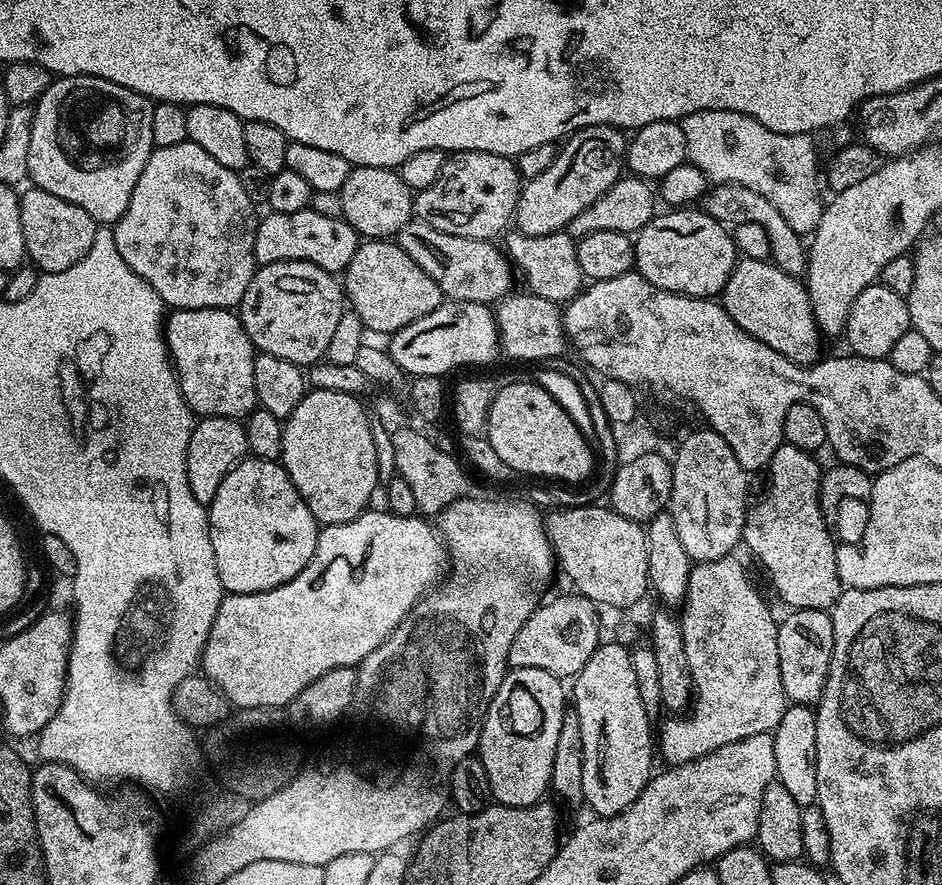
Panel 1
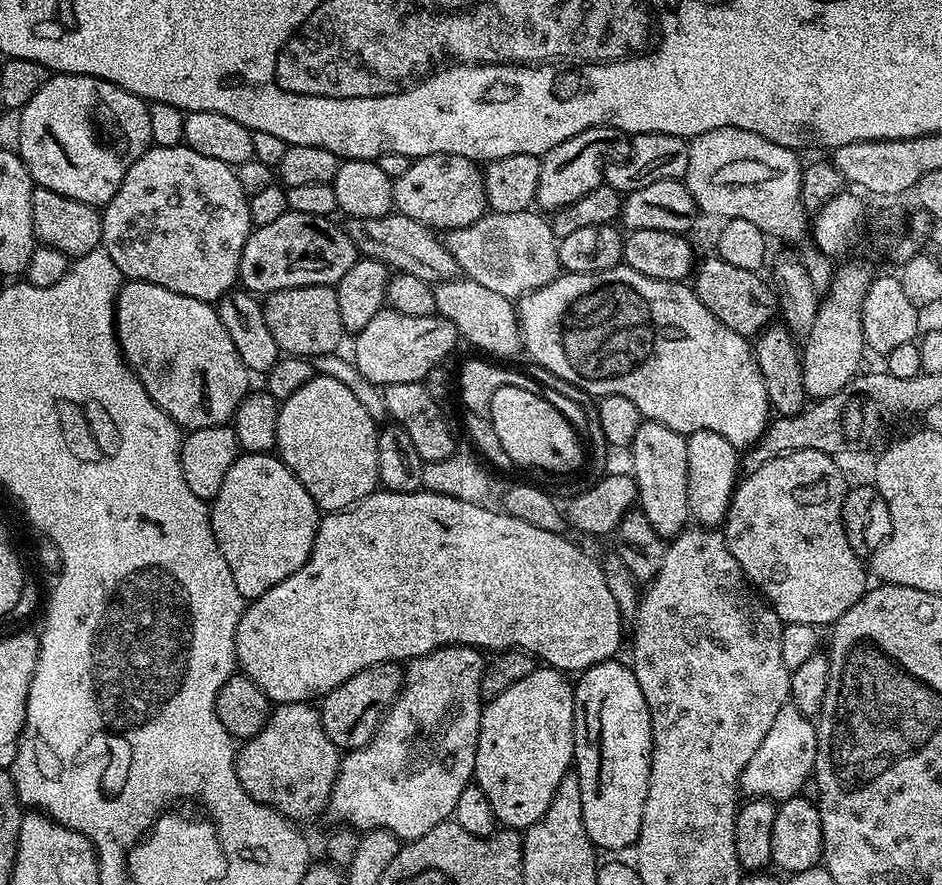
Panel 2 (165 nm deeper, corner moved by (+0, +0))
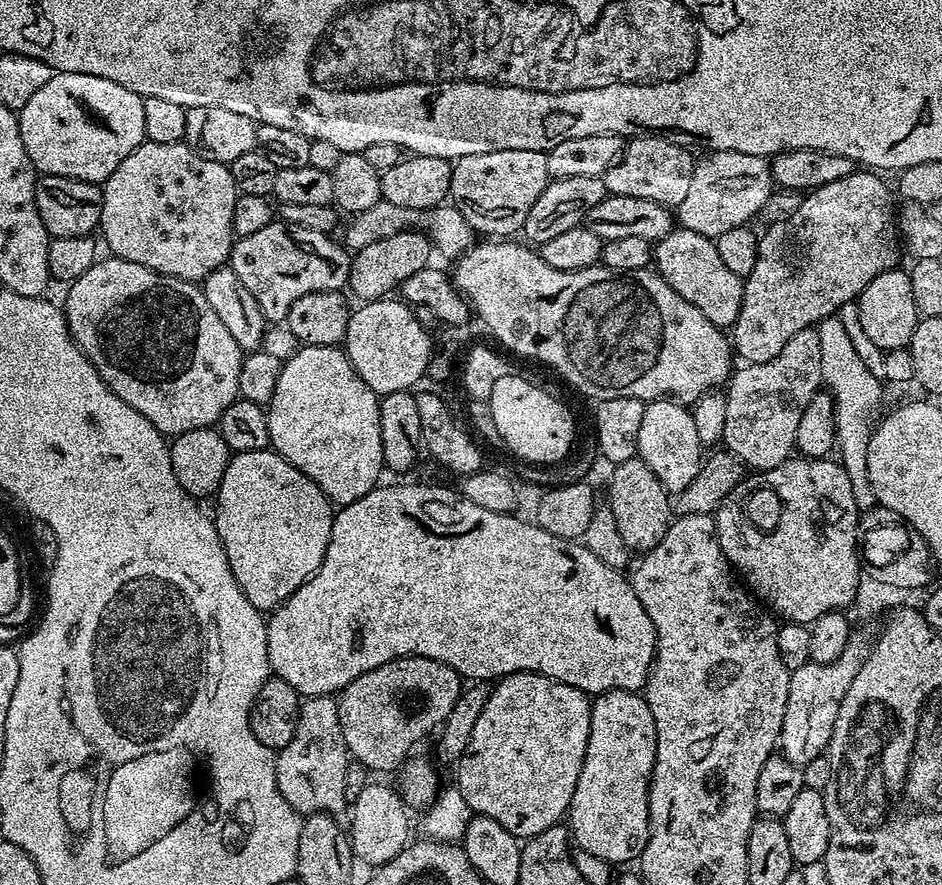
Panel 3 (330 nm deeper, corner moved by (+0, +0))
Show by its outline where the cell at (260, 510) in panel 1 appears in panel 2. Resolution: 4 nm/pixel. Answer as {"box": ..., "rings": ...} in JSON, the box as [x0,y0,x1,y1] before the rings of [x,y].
{"box":[210,452,322,602],"rings":[[[244,452],[226,470],[222,490],[211,501],[210,515],[218,550],[234,574],[234,586],[251,602],[290,578],[312,557],[322,513],[279,455]]]}

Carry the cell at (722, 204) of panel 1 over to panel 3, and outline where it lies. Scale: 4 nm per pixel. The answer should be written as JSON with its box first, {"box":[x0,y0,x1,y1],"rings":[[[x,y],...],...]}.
{"box":[723,328,822,471],"rings":[[[807,328],[794,334],[783,346],[777,358],[769,363],[747,364],[735,369],[729,377],[725,396],[727,398],[726,423],[723,427],[723,447],[753,471],[764,471],[778,466],[789,459],[795,449],[798,425],[806,405],[813,400],[816,392],[821,391],[822,350],[816,328]]]}

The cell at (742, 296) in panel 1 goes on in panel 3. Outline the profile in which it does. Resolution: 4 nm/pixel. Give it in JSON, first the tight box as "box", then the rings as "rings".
{"box":[654,226,744,330],"rings":[[[679,226],[673,227],[666,238],[655,241],[654,268],[673,290],[690,302],[690,306],[698,306],[698,310],[702,310],[710,322],[722,330],[731,329],[738,318],[738,310],[742,310],[744,282],[738,274],[726,270],[713,237],[694,234],[694,230]]]}

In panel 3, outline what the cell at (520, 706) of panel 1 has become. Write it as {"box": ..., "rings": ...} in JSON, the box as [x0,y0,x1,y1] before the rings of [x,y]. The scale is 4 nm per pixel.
{"box":[455,672,592,838],"rings":[[[515,672],[495,681],[494,687],[489,691],[488,700],[482,706],[482,712],[478,714],[478,722],[474,722],[474,730],[470,730],[470,742],[455,765],[455,768],[457,767],[455,787],[460,789],[462,798],[466,798],[466,802],[475,815],[494,818],[494,822],[506,826],[506,830],[510,830],[510,834],[514,834],[517,838],[537,836],[542,834],[542,830],[550,830],[550,826],[561,823],[567,817],[568,808],[572,804],[574,786],[578,786],[578,774],[582,774],[582,762],[586,758],[586,746],[590,738],[591,713],[592,700],[589,693],[546,678],[537,672]]]}

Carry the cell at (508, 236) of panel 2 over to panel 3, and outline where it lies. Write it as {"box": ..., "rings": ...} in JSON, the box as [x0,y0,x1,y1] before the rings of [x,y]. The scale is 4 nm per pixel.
{"box":[342,199,474,258],"rings":[[[384,199],[374,202],[374,206],[366,210],[355,213],[352,220],[344,228],[344,240],[342,244],[349,253],[361,252],[370,242],[382,242],[382,238],[390,238],[390,234],[399,232],[414,232],[419,229],[432,243],[433,249],[444,256],[459,258],[467,248],[471,248],[474,243],[474,233],[470,222],[462,218],[462,214],[451,202],[440,204],[437,208],[427,208],[419,212],[410,210],[410,206],[394,206],[394,202],[386,202]]]}

